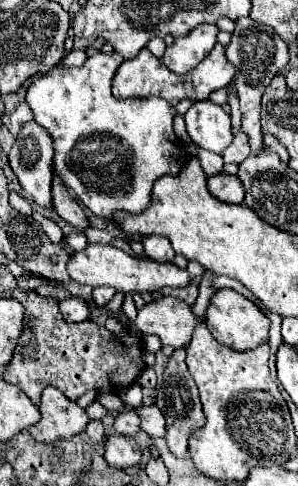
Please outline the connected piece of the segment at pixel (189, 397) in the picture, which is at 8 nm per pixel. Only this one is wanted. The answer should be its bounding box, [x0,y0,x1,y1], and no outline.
[156,349,206,457]

